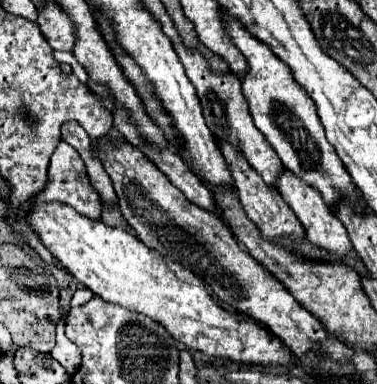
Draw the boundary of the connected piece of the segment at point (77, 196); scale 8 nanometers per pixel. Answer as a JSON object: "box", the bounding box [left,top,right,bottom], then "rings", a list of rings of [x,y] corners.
{"box":[28,141,102,221],"rings":[[[60,141],[56,151],[52,153],[50,167],[48,167],[46,187],[42,189],[42,193],[38,193],[36,197],[28,199],[28,209],[34,209],[34,205],[38,205],[38,203],[52,203],[52,201],[66,203],[66,205],[74,207],[78,213],[82,213],[82,215],[86,215],[88,219],[94,219],[94,221],[98,221],[100,213],[102,213],[100,195],[98,195],[98,191],[88,181],[88,173],[86,173],[84,161],[78,155],[78,151],[72,145],[68,145],[66,141]]]}

